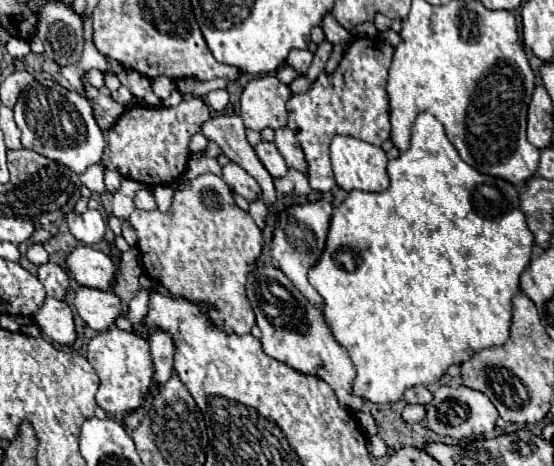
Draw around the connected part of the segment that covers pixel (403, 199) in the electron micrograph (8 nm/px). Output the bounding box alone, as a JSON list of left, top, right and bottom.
[309,111,533,403]

